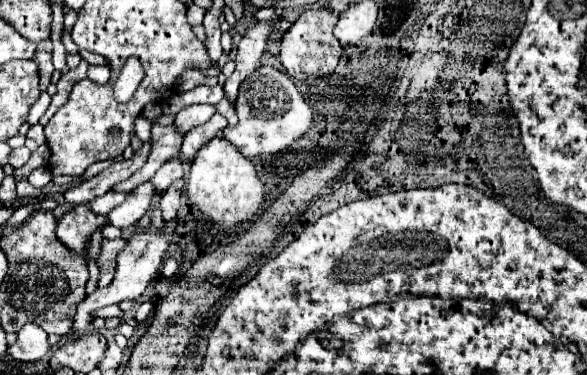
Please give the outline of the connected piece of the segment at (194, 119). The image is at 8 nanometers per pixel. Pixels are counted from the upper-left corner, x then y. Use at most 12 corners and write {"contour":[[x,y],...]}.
{"contour":[[192,104],[176,114],[182,132],[206,122],[216,108]]}

